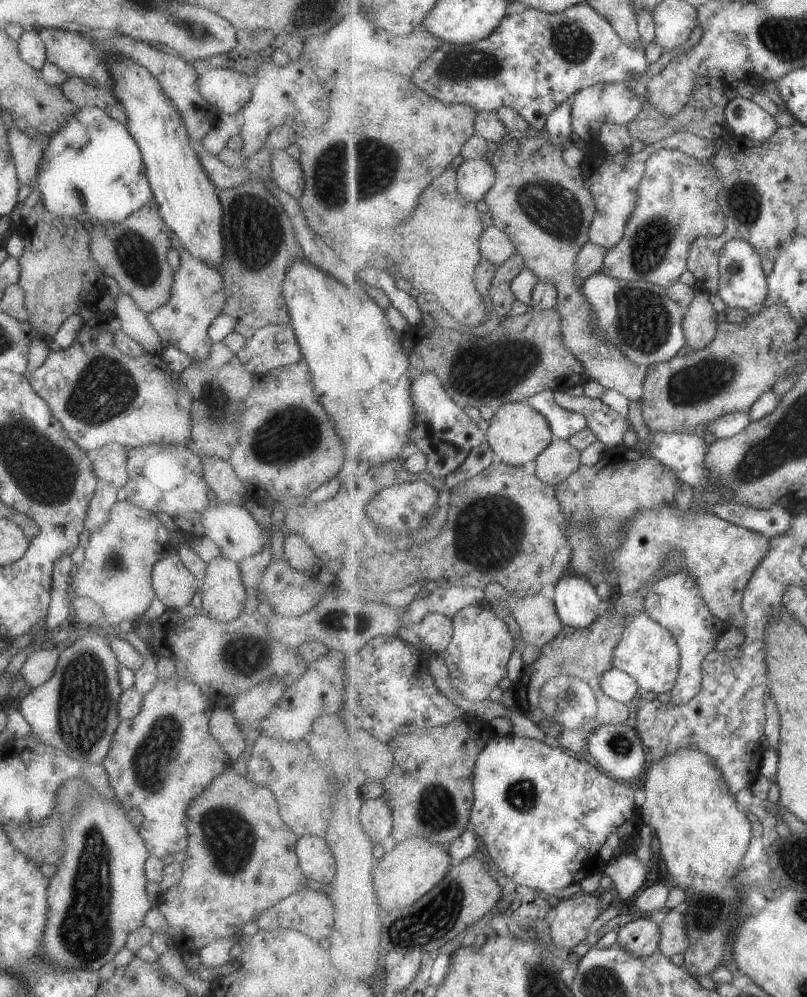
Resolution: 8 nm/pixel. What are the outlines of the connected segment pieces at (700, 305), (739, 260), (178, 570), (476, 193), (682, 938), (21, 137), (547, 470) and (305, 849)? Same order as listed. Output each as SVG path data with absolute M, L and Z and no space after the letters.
M697 288L695 302L686 308L683 320L687 345L697 350L707 348L718 335L720 323L717 316L711 293Z
M733 239L722 250L720 264L720 290L718 296L729 308L739 308L748 312L756 310L770 295L768 275L762 264L762 256L757 249L743 239Z
M175 548L152 566L150 576L155 599L160 600L165 609L177 611L188 604L199 586L195 577L181 564Z
M465 159L457 169L459 192L475 203L484 200L497 178L492 160Z
M682 908L669 911L660 923L663 940L660 951L671 958L675 954L684 954L691 946L691 938L687 932L685 914Z
M15 124L11 125L6 132L18 184L29 186L37 174L37 166L42 157L42 144L35 138L27 138L25 132L17 129Z
M556 439L535 461L536 475L544 483L557 487L581 466L579 455L580 450L569 439Z
M319 835L298 837L295 854L299 868L306 879L320 884L329 884L335 876L335 860L325 842Z

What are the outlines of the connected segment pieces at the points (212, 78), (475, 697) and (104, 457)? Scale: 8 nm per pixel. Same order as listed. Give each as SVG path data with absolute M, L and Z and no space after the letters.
M211 68L197 78L197 92L216 110L235 115L251 96L245 74L228 68Z
M488 605L464 608L455 616L453 624L453 642L441 654L447 663L447 671L451 674L453 688L471 702L489 700L491 692L500 686L503 678L507 678L507 664L515 650L515 640L509 624L499 618Z
M107 442L91 455L91 468L96 479L121 489L127 484L127 449L116 442Z

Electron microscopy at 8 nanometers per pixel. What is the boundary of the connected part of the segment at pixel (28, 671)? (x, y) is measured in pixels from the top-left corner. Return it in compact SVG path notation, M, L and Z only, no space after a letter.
M52 643L29 650L18 670L25 684L33 688L49 680L57 664L57 653Z

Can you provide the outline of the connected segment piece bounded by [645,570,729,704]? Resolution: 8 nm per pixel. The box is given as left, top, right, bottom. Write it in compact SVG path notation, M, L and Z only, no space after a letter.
M681 570L678 573L659 580L645 597L646 612L653 620L659 621L678 640L682 663L679 669L675 688L670 690L671 701L675 704L687 704L703 688L702 664L712 650L717 649L720 632L729 627L728 622L720 625L711 612L704 592L689 573Z

